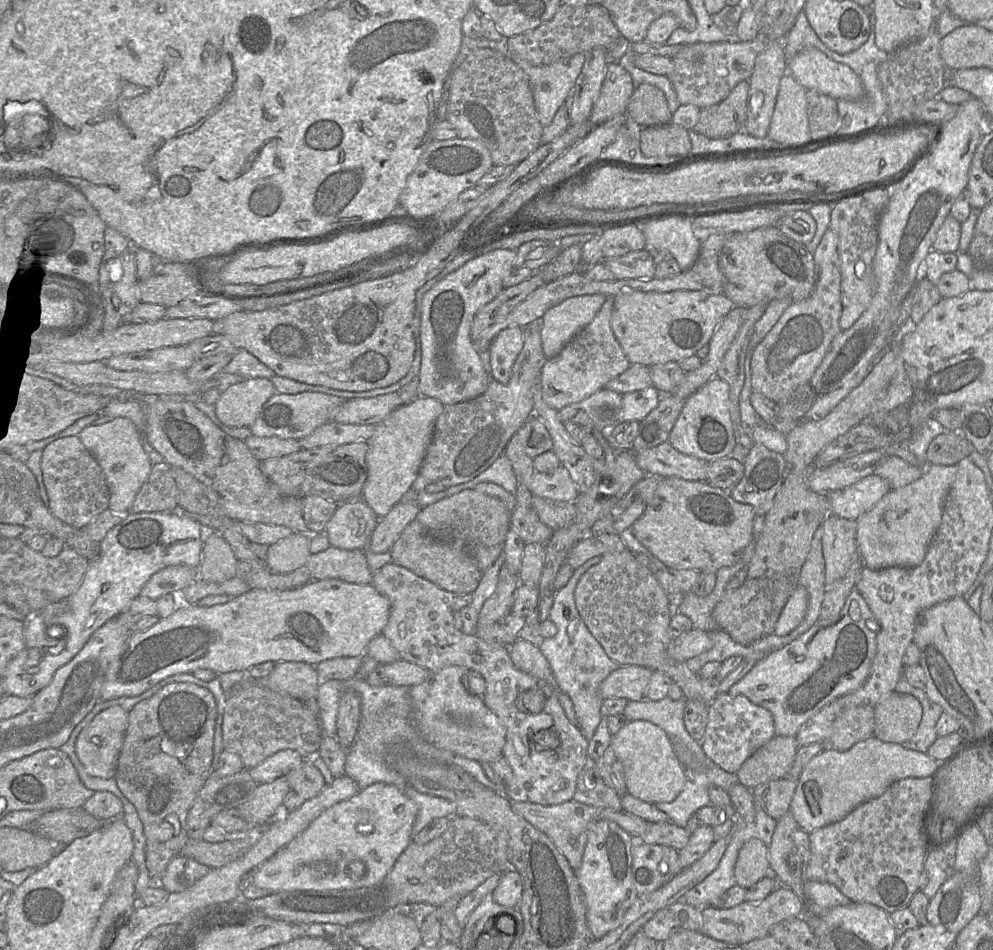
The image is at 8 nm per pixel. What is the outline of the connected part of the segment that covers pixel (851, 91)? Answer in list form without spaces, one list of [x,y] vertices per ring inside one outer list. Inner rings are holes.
[[[805,48],[788,60],[787,72],[806,90],[816,90],[836,100],[858,100],[864,93],[860,78],[850,67],[830,59],[816,48]]]

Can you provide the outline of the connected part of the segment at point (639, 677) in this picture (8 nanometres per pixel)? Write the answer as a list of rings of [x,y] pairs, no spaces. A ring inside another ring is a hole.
[[[621,666],[610,673],[599,686],[602,700],[620,698],[641,701],[653,671],[639,666]]]

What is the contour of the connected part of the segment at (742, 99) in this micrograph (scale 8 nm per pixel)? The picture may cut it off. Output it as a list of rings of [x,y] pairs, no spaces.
[[[748,80],[737,83],[721,102],[701,109],[693,130],[713,139],[730,137],[743,130],[748,92]]]

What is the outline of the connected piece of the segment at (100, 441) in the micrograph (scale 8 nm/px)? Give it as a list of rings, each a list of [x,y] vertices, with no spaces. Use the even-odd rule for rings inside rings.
[[[114,418],[104,425],[86,427],[81,431],[79,438],[106,477],[110,492],[108,509],[116,514],[128,514],[138,491],[152,469],[151,461],[144,451],[134,423],[127,418]]]

